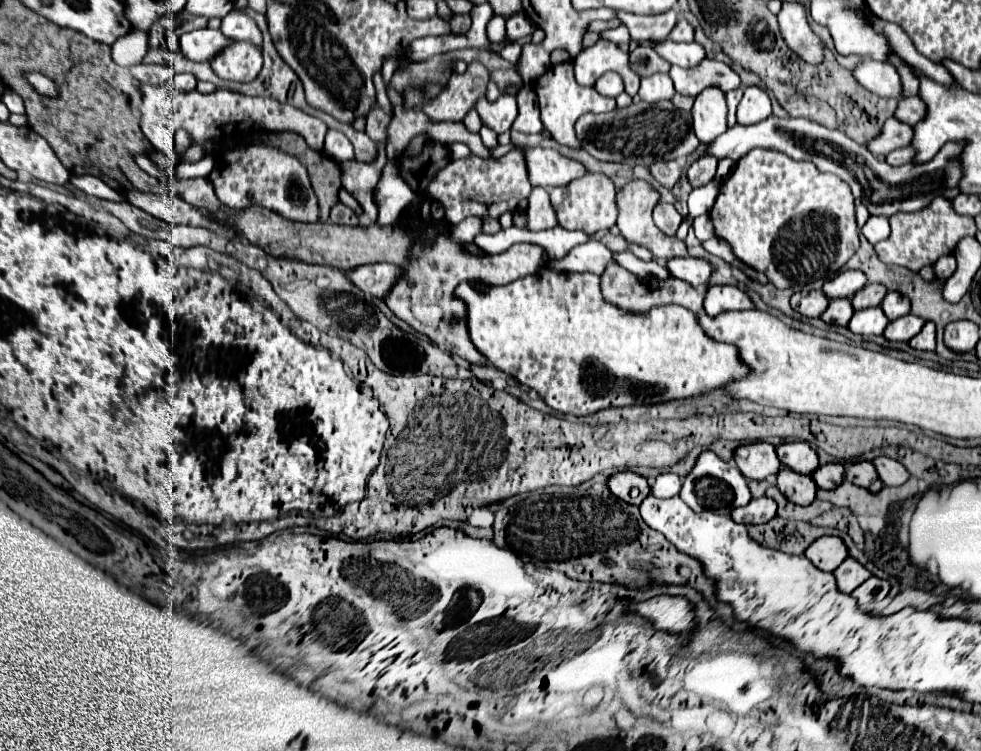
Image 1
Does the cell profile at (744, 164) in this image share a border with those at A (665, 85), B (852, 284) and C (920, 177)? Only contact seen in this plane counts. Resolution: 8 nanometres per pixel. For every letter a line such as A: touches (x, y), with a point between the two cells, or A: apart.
A: apart
B: touches (836, 273)
C: touches (802, 160)

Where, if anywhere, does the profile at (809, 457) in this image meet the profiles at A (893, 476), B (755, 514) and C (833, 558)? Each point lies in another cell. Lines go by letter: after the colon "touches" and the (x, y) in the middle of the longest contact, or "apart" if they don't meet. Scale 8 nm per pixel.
A: apart
B: apart
C: apart

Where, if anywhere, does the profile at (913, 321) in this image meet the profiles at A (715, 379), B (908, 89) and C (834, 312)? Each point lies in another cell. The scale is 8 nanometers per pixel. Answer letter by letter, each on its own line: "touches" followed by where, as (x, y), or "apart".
A: apart
B: apart
C: apart

